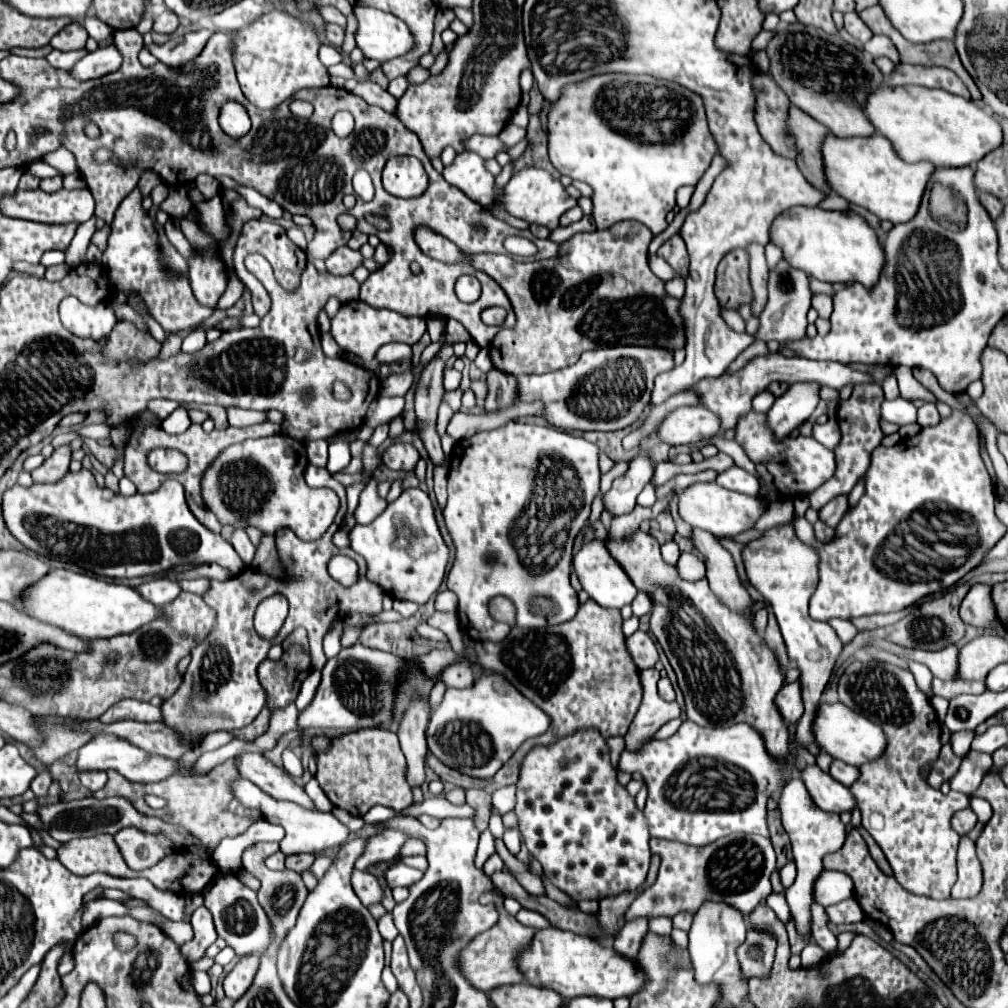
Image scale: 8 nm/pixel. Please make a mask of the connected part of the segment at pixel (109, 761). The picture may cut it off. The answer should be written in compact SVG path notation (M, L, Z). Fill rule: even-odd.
M99 735L89 741L79 751L79 771L119 771L125 779L135 783L155 783L167 779L169 775L207 775L195 771L195 765L185 765L175 759L165 759L163 755L149 755L149 751L141 751L141 747L133 747L127 739L117 739L117 735Z

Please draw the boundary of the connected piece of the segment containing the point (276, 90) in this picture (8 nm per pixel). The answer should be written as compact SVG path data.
M271 9L249 27L239 29L233 35L233 61L245 97L259 109L275 109L303 87L329 85L327 67L317 57L319 47L321 41L313 27L305 27L299 17L281 9Z

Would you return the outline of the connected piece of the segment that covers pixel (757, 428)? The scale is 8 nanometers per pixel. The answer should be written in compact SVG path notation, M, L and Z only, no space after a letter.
M749 411L745 419L737 421L735 441L743 447L743 451L755 465L767 467L767 471L773 475L773 485L783 499L805 497L813 493L819 485L823 485L827 479L831 479L835 473L833 451L823 447L813 437L803 437L803 435L799 437L787 435L785 439L781 439L781 443L777 443L777 439L773 439L773 431L765 427L765 413Z

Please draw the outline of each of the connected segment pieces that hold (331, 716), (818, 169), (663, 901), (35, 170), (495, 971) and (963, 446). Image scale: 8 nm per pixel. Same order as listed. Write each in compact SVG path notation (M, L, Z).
M355 643L341 649L339 655L329 659L321 671L321 683L313 701L299 711L297 725L301 729L335 729L341 733L367 729L391 719L395 685L401 681L403 661L391 653L377 651Z
M795 105L789 107L787 119L789 119L789 131L795 137L797 147L795 163L799 163L801 173L811 185L815 185L825 193L831 193L831 187L825 181L823 157L821 157L821 143L829 131Z
M727 835L705 847L689 847L667 839L651 839L651 853L661 853L657 881L647 887L627 909L625 921L649 915L677 915L679 911L697 911L703 901L723 901L745 915L771 893L771 873L775 871L775 851L769 837Z
M35 161L31 163L31 165L29 165L29 172L39 177L40 179L54 176L64 177L64 175L57 169L51 167L50 165L42 161Z
M493 891L485 892L479 899L483 905L494 904L499 913L499 921L485 933L477 935L477 939L469 941L469 947L465 947L465 951L461 951L461 955L457 955L457 967L461 967L461 975L465 975L465 979L469 979L469 983L473 983L473 987L481 989L481 991L493 991L495 987L501 985L513 985L513 983L521 983L523 977L517 969L517 955L521 953L521 949L533 939L535 929L533 927L525 927L521 925L513 915L509 915L503 906L504 896L499 896Z
M953 411L949 419L941 419L935 427L921 429L915 437L907 437L895 447L879 445L873 451L873 463L865 475L865 495L843 515L829 543L815 539L807 519L795 521L797 537L809 543L819 555L819 583L809 605L811 617L829 621L833 617L851 619L901 611L931 593L955 585L981 565L983 557L1005 535L1005 525L993 509L995 497L995 487L979 455L977 425L961 411Z

